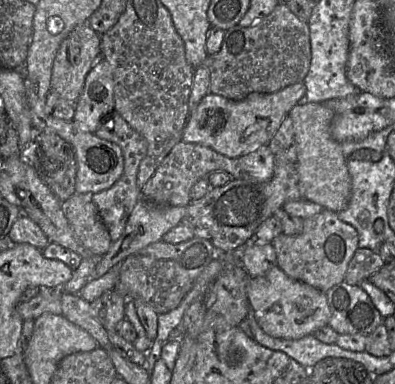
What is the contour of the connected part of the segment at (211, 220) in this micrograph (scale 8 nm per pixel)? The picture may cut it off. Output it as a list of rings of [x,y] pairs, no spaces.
[[[290,115],[282,120],[278,130],[266,146],[274,156],[274,172],[268,181],[234,178],[221,187],[211,188],[204,197],[187,206],[187,213],[182,222],[191,228],[195,237],[209,240],[222,253],[240,253],[244,246],[252,241],[257,228],[267,218],[275,215],[277,209],[282,208],[289,201],[303,198],[298,186],[296,143]]]

